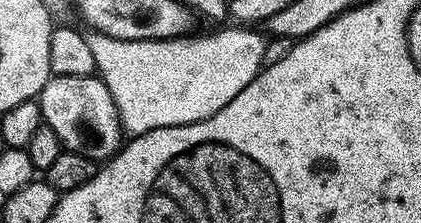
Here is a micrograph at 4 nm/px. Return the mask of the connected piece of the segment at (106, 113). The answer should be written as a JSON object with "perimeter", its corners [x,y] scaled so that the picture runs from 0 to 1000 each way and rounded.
{"perimeter":[[[121,341],[86,448],[100,489],[102,547],[124,570],[124,587],[133,587],[150,673],[169,668],[226,731],[249,731],[290,664],[295,601],[285,516],[240,345]]]}

